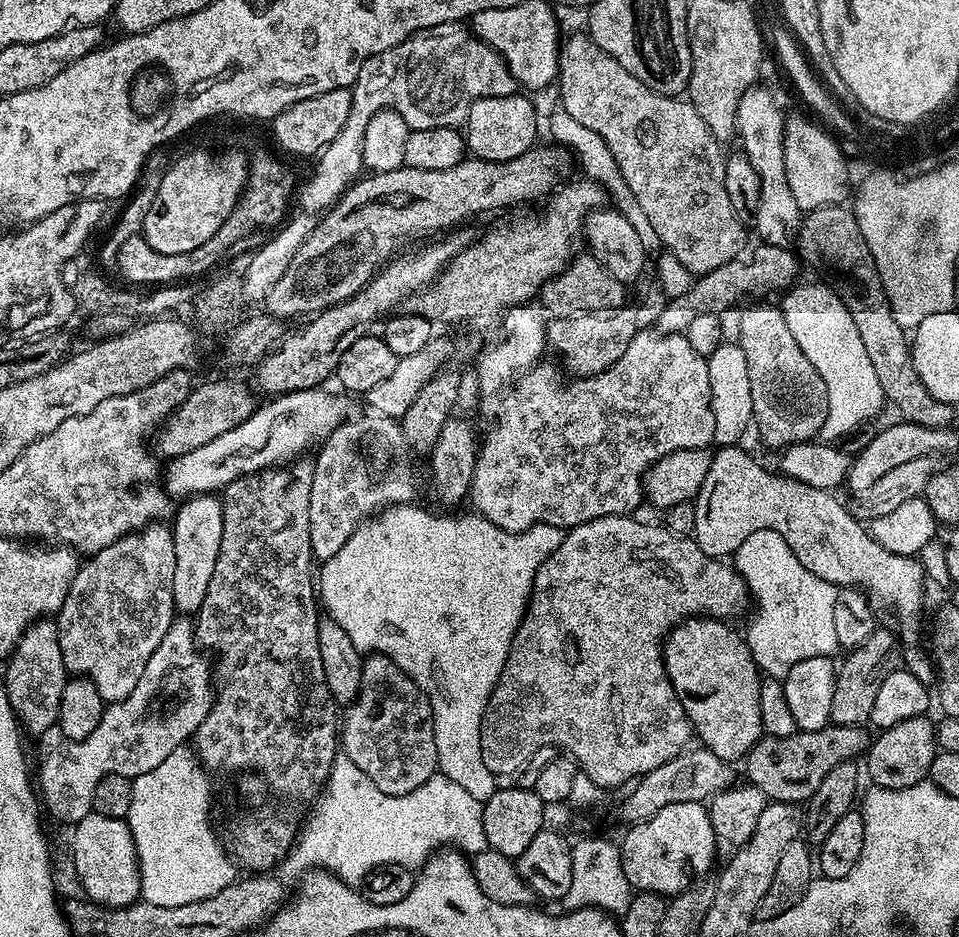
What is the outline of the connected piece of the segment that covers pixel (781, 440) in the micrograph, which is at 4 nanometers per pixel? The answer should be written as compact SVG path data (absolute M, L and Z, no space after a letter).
M756 302L753 308L739 309L740 312L740 337L738 343L742 354L746 354L746 370L750 370L750 398L752 399L752 418L754 421L755 431L760 431L760 436L775 450L783 450L789 448L791 444L806 444L813 438L820 436L820 428L824 425L824 419L828 416L828 395L826 394L826 386L822 382L822 378L818 374L818 370L814 370L814 366L810 362L810 358L806 358L806 354L802 354L802 350L798 346L798 342L794 342L794 334L790 334L790 326L786 326L786 318L783 311L779 307L771 308L770 305L764 304L768 302Z

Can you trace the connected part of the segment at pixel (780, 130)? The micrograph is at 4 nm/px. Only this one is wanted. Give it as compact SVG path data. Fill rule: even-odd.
M753 86L746 94L742 94L742 102L738 102L738 122L736 136L740 140L739 147L758 174L760 197L758 198L758 214L754 221L754 229L765 244L785 247L788 232L800 231L802 210L798 202L794 202L794 194L790 190L790 182L786 182L786 158L784 157L784 121L785 113L780 113L776 100L761 86Z

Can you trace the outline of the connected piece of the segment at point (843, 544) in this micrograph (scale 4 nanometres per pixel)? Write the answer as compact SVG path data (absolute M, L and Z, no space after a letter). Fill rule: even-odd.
M720 446L712 452L710 468L694 499L694 539L697 546L708 556L728 558L736 553L742 542L746 542L746 538L750 538L750 534L758 534L758 530L774 530L788 543L790 550L794 550L798 562L802 562L810 574L841 589L863 590L874 609L889 612L900 623L898 636L903 643L904 640L908 644L918 643L919 612L924 608L924 584L926 585L923 563L917 557L894 554L878 546L871 531L829 489L806 486L806 482L792 480L783 474L771 476L750 453L743 452L742 449L740 446Z

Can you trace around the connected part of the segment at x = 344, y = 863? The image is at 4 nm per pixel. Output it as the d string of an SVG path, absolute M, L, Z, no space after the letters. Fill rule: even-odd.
M345 754L337 755L323 793L314 801L316 809L298 832L298 839L286 857L286 864L297 868L300 874L309 870L331 872L345 884L355 885L363 881L371 868L383 864L397 864L413 870L419 869L431 858L433 852L445 846L455 846L465 854L475 854L488 849L484 829L484 805L468 790L443 775L434 775L422 786L408 794L391 796L381 790Z

